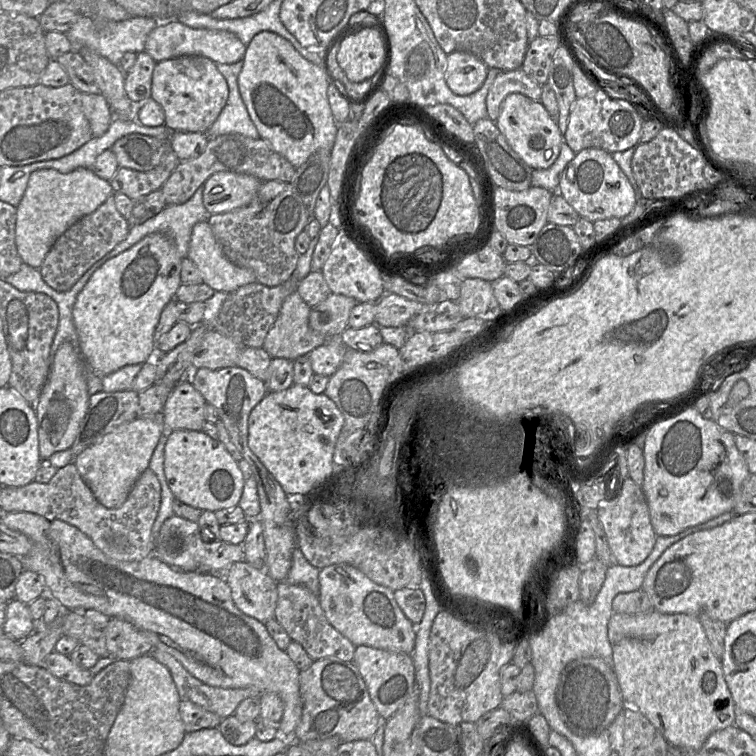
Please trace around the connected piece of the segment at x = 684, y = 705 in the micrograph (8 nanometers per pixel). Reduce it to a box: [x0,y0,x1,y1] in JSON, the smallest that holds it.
[608,613,735,751]

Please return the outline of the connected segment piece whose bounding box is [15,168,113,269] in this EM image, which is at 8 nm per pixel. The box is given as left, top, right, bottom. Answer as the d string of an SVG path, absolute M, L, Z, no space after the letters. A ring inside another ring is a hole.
M78 168L67 174L54 169L34 171L16 208L15 243L23 263L39 269L55 241L81 218L97 210L112 194L110 181L98 177L92 169Z

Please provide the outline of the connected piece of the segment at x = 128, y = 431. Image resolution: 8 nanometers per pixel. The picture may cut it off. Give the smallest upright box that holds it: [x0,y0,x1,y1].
[74,415,165,508]

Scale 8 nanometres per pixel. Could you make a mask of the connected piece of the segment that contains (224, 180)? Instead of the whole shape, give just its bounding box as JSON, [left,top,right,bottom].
[203,172,261,215]

